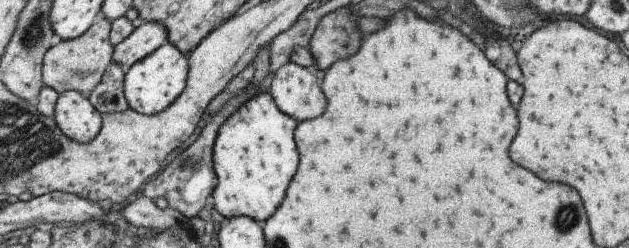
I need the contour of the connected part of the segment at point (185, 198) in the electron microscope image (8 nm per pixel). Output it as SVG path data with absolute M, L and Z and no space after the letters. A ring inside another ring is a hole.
M249 95L235 96L226 102L220 109L219 113L211 117L209 124L206 124L202 129L198 138L178 156L175 156L168 166L159 171L150 181L145 183L141 191L143 196L150 198L165 198L169 209L178 210L182 215L192 218L197 215L197 212L205 206L209 194L212 193L216 185L215 173L212 169L212 148L215 140L215 135L221 123L239 106L243 105Z

